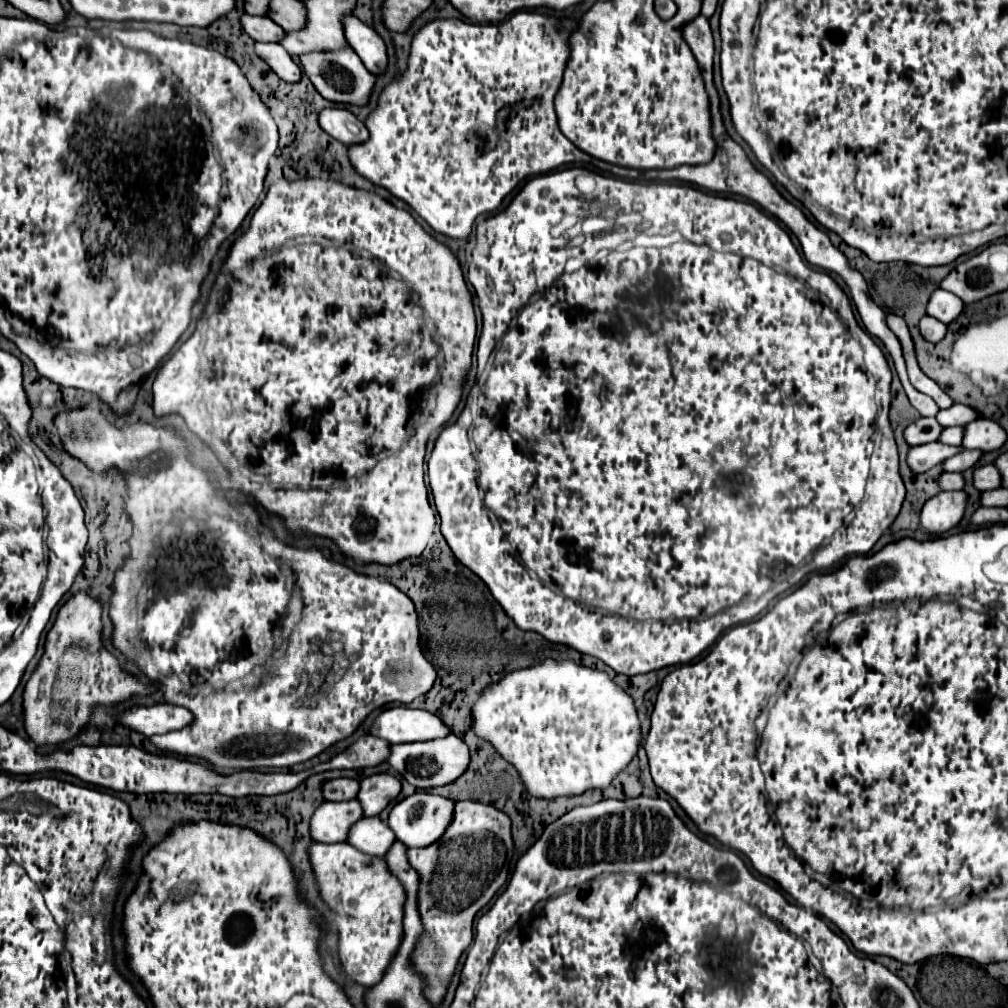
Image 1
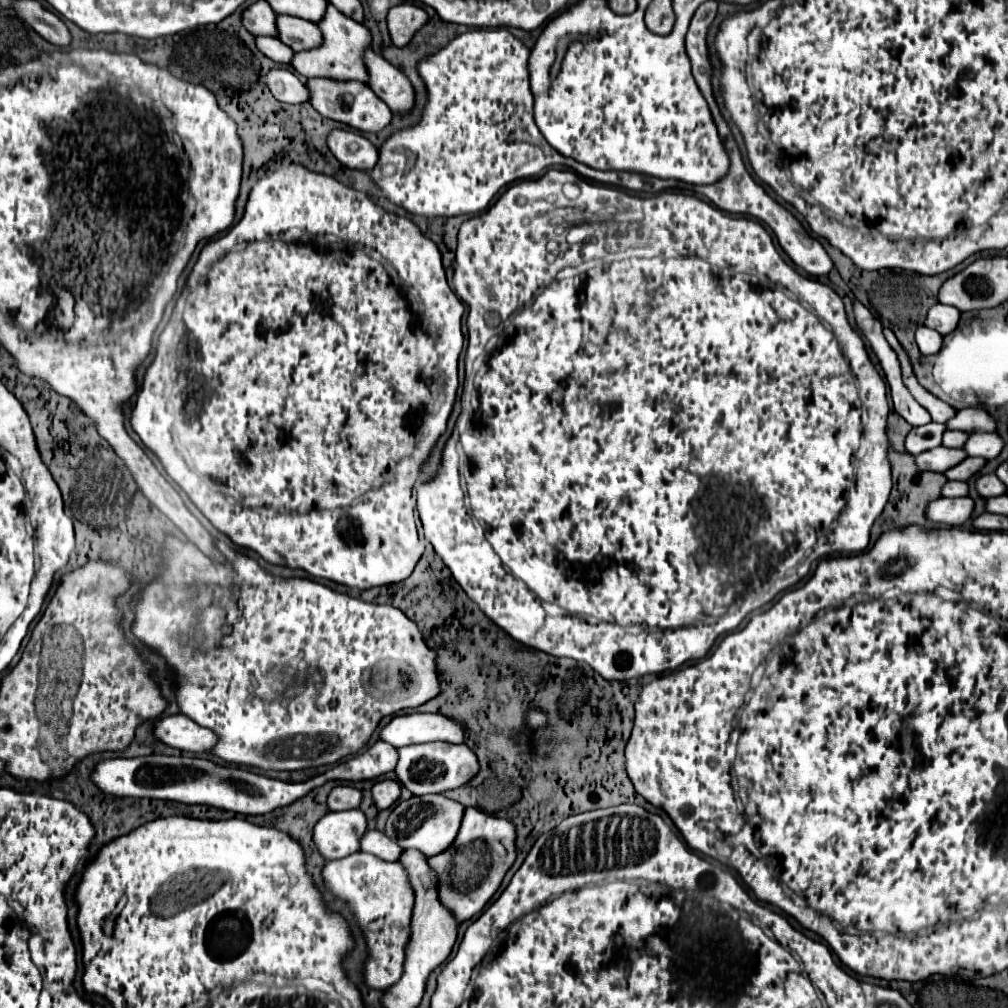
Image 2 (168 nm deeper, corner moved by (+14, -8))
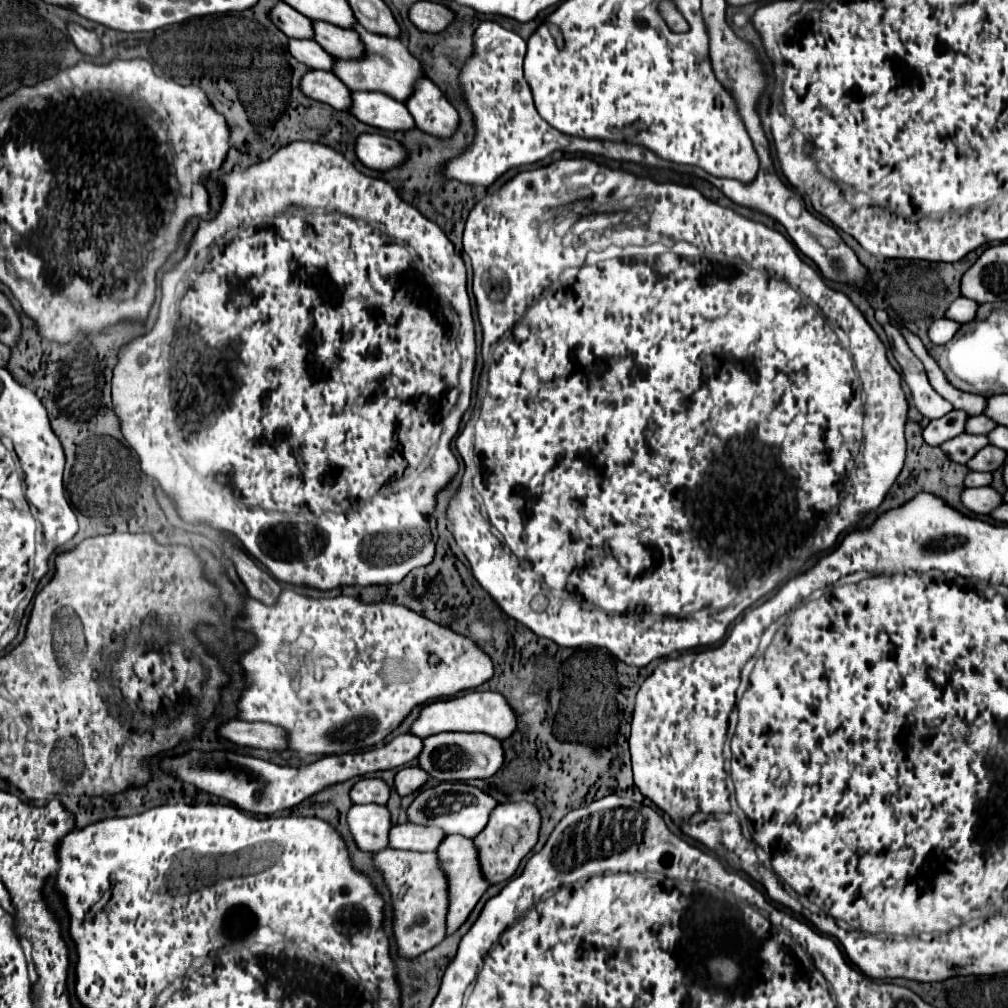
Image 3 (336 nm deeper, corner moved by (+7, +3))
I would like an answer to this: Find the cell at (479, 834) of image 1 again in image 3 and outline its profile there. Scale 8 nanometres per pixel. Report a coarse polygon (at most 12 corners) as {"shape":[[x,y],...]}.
{"shape":[[499,804],[475,838],[491,884],[537,844],[535,804]]}

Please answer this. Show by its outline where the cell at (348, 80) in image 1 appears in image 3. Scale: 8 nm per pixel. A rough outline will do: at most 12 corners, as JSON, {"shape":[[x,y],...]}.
{"shape":[[353,92],[351,114],[381,130],[413,130],[405,104]]}

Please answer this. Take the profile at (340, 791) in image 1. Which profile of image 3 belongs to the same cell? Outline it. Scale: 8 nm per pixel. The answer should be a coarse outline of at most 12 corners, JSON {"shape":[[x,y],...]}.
{"shape":[[381,778],[351,788],[355,804],[387,804],[391,788]]}

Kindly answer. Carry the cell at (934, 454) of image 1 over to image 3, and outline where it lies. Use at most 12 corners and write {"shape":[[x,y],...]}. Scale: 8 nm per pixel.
{"shape":[[961,434],[941,444],[957,464],[967,464],[987,436]]}

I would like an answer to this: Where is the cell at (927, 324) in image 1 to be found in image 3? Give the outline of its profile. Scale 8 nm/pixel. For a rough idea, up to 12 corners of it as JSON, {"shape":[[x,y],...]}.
{"shape":[[935,320],[929,328],[933,344],[947,344],[961,324]]}

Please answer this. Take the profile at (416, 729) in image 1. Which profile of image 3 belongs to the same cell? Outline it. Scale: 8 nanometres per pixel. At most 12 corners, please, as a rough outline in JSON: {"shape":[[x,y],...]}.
{"shape":[[497,692],[421,710],[411,732],[483,732],[505,740],[517,716]]}

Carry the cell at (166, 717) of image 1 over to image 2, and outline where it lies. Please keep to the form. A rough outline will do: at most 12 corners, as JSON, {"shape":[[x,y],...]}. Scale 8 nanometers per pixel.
{"shape":[[184,715],[154,721],[152,735],[168,747],[210,751],[216,735]]}

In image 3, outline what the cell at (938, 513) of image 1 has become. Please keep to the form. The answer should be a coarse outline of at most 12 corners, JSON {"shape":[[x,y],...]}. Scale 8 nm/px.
{"shape":[[991,486],[967,488],[961,494],[965,508],[991,514],[1003,496]]}

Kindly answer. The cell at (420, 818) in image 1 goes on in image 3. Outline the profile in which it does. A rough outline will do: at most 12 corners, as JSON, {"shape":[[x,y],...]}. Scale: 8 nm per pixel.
{"shape":[[441,782],[419,792],[409,822],[475,838],[489,822],[489,794]]}

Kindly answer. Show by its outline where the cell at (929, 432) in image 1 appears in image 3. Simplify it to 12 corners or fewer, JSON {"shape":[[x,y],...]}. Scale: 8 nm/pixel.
{"shape":[[951,410],[931,420],[923,430],[925,442],[941,446],[963,434],[967,412]]}

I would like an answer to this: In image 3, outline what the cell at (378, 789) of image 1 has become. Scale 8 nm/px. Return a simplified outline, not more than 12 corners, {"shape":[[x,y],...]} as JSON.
{"shape":[[419,766],[403,768],[395,776],[399,796],[413,794],[431,776]]}

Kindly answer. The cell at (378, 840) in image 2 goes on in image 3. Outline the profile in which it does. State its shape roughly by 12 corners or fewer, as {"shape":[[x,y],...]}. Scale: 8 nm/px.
{"shape":[[397,824],[389,846],[433,852],[447,834],[441,828]]}

